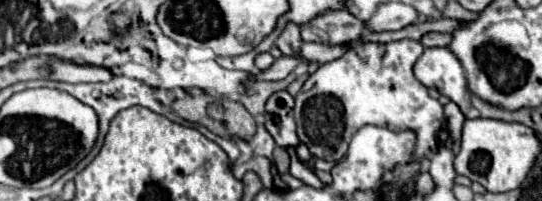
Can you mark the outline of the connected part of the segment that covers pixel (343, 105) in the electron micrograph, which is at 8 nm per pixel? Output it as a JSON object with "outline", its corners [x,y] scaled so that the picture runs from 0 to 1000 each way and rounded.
{"outline":[[[721,204],[721,214],[662,214],[629,294],[589,323],[566,393],[566,453],[544,483],[548,672],[570,751],[600,801],[625,801],[640,761],[640,721],[659,642],[670,622],[718,632],[725,652],[758,642],[769,662],[766,791],[780,801],[810,721],[810,652],[821,632],[817,522],[799,493],[788,433],[766,393],[762,313],[777,284],[780,224],[773,204]]]}

